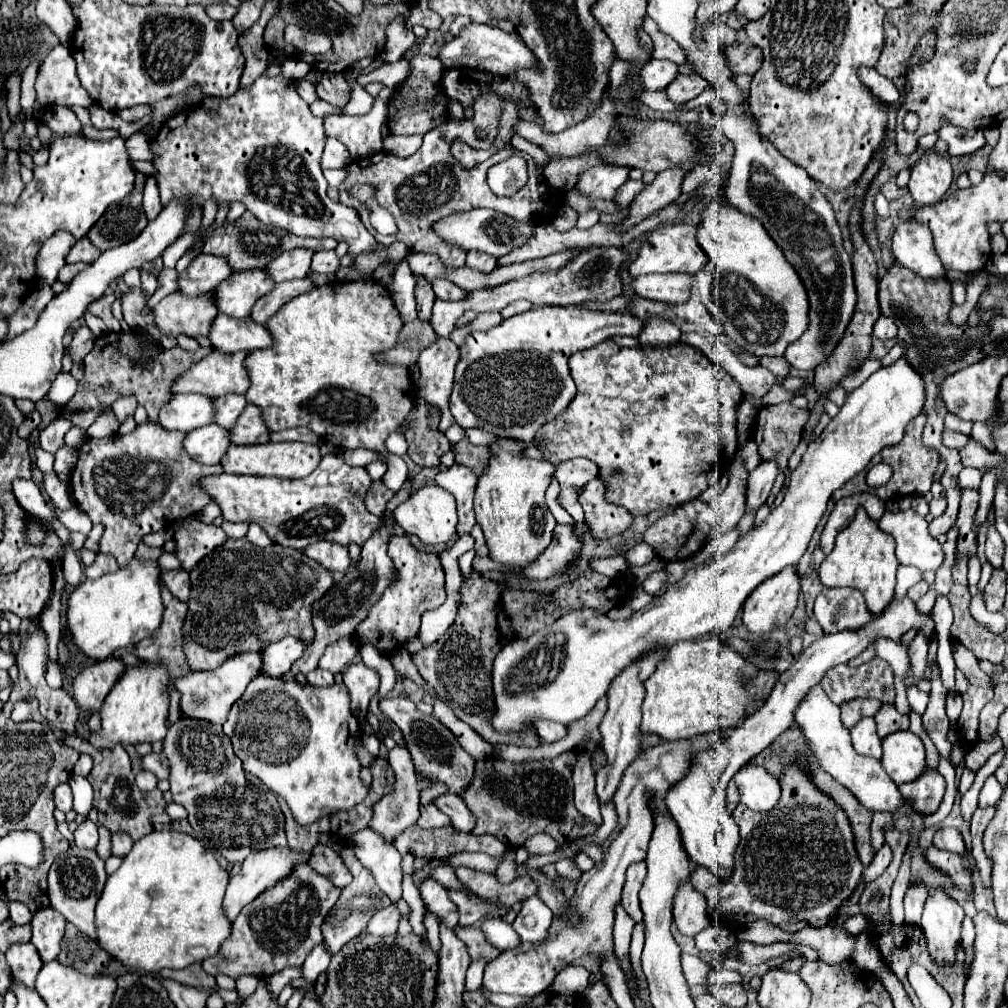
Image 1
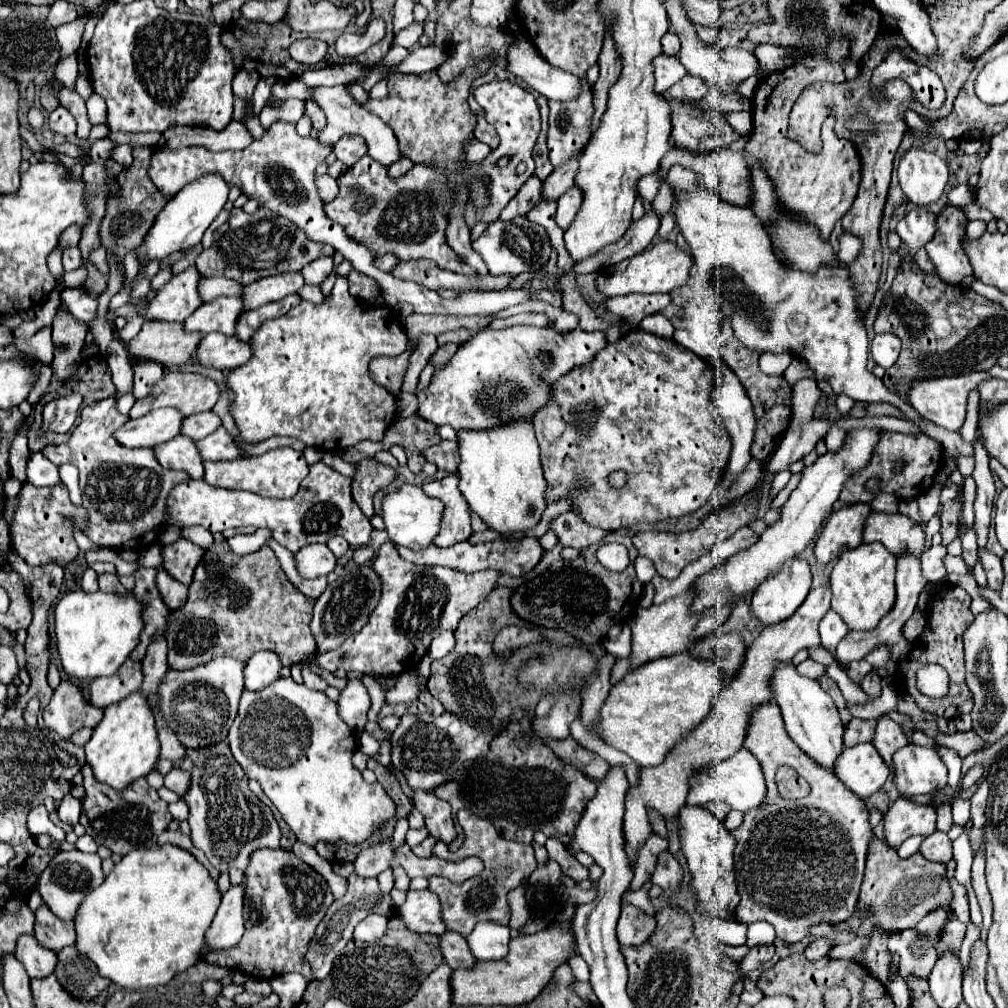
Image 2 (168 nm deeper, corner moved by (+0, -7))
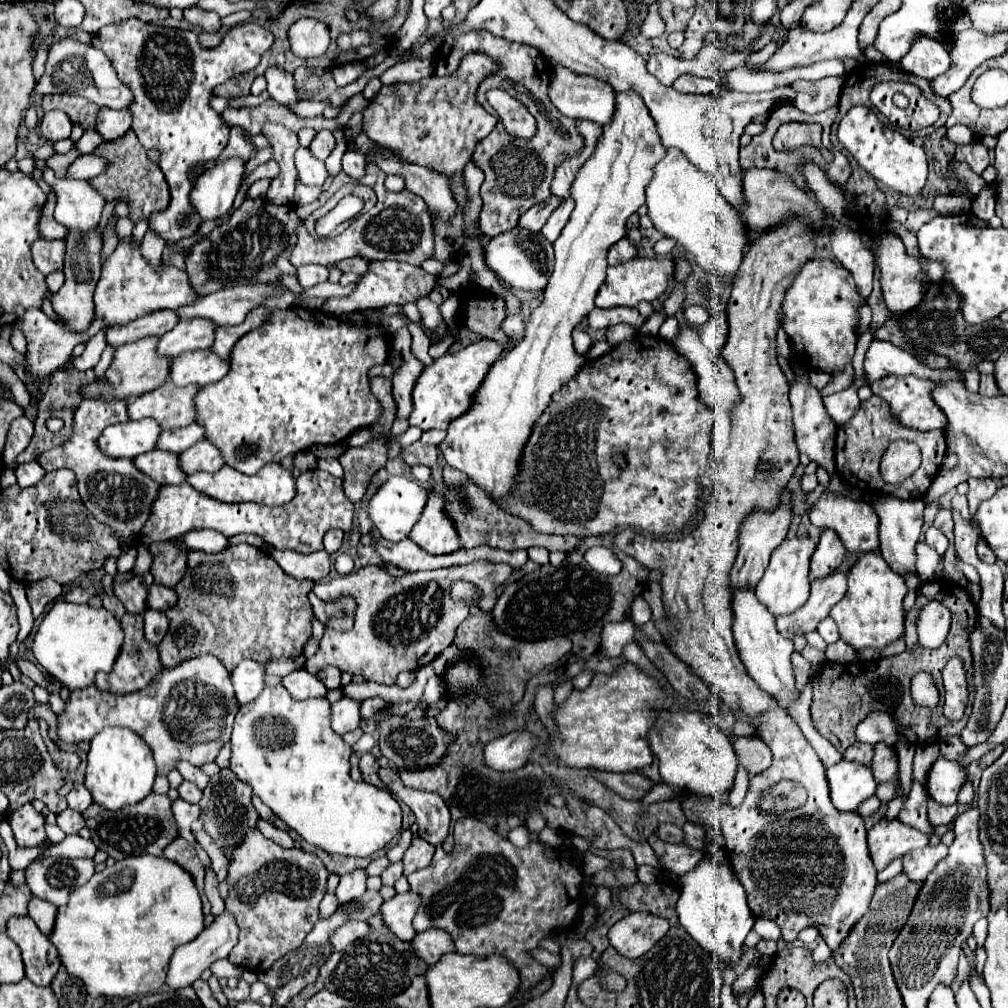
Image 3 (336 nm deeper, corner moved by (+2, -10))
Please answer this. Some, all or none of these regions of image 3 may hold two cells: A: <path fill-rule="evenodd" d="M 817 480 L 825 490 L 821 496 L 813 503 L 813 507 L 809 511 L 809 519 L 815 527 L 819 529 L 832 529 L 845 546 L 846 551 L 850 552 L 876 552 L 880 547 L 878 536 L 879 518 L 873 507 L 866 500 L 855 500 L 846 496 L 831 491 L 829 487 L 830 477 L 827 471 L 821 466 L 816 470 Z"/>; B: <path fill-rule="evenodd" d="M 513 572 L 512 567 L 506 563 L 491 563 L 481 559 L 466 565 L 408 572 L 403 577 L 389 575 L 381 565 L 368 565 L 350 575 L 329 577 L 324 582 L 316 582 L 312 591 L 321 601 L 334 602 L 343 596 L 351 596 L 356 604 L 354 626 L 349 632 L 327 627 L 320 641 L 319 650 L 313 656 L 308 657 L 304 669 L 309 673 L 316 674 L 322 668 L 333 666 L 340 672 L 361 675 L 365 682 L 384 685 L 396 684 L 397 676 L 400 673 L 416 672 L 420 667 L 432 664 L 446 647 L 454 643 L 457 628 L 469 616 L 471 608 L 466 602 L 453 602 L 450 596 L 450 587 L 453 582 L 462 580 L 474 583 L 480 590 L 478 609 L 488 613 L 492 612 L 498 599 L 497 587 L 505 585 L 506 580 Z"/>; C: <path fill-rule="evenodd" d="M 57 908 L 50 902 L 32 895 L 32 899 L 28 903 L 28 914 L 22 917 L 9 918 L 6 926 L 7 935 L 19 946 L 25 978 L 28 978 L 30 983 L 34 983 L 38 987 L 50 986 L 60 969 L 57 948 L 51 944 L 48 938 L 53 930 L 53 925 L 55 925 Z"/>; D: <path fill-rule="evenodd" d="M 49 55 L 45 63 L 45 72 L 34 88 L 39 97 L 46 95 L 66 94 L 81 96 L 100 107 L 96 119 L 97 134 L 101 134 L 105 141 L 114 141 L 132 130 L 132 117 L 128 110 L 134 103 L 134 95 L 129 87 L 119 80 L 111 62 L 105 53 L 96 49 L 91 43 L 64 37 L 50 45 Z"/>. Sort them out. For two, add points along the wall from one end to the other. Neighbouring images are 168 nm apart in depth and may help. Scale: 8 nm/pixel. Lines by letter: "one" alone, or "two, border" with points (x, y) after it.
A: one
B: one
C: two, border (27, 916), (36, 926), (47, 936)
D: two, border (100, 108), (107, 106), (115, 109), (127, 109)

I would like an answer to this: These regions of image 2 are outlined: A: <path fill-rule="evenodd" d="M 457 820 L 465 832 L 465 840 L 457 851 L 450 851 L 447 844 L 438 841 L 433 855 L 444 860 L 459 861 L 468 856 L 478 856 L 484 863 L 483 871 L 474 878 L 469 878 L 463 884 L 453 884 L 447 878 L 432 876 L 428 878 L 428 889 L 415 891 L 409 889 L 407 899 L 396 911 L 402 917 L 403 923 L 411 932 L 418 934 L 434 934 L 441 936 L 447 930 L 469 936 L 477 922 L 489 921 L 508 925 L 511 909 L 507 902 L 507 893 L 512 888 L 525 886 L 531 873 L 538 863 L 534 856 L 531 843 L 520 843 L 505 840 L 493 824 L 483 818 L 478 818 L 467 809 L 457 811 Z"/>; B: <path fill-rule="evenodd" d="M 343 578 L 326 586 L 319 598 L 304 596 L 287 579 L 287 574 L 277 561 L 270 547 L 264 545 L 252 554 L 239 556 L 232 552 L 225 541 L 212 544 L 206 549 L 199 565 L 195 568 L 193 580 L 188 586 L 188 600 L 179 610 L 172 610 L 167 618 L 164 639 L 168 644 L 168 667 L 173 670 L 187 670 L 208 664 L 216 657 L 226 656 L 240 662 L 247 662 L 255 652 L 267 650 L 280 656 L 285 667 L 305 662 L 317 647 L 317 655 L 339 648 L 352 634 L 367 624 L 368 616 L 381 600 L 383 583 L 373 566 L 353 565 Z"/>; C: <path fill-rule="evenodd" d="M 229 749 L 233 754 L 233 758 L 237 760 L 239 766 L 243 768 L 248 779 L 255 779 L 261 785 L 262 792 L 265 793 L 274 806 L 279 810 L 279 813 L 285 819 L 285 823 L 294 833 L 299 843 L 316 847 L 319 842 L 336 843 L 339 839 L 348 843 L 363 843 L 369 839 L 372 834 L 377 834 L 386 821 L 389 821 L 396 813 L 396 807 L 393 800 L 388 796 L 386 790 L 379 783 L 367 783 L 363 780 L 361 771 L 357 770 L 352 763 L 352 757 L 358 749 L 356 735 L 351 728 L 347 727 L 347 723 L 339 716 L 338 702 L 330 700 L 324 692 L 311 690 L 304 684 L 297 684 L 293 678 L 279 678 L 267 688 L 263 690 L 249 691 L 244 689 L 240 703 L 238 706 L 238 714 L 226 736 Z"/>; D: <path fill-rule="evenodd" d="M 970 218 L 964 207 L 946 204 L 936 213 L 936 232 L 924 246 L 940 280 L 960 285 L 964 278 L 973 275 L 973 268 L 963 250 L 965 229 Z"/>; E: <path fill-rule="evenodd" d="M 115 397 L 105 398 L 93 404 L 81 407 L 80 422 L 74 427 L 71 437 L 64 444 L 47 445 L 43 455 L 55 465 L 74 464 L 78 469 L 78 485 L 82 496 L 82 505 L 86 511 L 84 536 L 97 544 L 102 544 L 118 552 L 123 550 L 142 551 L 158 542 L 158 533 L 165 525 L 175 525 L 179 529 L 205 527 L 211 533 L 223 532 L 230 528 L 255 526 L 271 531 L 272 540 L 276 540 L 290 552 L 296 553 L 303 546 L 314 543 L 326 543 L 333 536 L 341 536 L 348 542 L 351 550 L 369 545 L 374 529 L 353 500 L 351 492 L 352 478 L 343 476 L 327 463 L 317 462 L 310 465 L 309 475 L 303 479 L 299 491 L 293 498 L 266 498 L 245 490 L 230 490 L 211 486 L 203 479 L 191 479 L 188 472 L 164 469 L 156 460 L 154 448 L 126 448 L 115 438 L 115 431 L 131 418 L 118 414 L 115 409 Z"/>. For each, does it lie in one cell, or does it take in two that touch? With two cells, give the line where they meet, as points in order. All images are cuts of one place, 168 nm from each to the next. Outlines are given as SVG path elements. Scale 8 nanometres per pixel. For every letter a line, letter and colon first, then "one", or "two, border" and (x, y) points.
A: two, border (428, 889), (439, 900), (439, 913), (447, 929)
B: two, border (316, 599), (313, 603), (309, 623), (311, 635), (316, 646)
C: one
D: one
E: two, border (190, 479), (179, 483), (166, 497), (166, 524)

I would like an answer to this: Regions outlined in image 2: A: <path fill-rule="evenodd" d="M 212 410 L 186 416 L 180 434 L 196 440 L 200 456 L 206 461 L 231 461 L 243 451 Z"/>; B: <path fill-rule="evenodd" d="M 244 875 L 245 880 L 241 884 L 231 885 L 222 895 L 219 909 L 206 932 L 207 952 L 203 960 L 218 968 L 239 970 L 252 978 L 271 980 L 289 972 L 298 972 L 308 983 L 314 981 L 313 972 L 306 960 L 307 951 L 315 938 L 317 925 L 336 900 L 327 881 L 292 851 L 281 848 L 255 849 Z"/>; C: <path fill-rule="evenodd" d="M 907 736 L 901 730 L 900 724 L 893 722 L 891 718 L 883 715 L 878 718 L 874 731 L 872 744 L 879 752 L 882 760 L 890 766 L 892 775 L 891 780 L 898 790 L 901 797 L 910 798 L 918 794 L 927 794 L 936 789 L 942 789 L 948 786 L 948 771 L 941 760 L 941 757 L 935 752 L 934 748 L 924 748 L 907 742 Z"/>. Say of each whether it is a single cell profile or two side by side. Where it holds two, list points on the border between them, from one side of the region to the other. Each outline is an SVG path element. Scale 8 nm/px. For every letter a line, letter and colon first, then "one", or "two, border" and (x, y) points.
A: two, border (221, 427), (216, 428), (208, 435), (196, 441)
B: two, border (245, 880), (242, 908), (243, 933), (240, 940), (231, 947), (207, 951)
C: two, border (910, 743), (901, 747), (891, 757), (891, 768)

